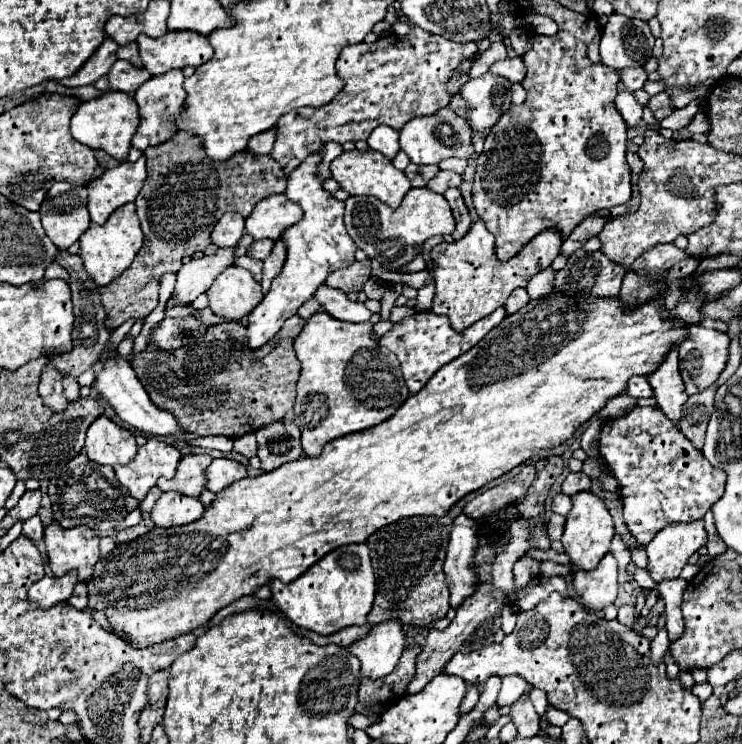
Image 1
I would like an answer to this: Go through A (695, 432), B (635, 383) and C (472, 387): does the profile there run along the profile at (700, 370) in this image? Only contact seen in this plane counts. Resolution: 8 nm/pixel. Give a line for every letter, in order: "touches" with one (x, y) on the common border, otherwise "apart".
A: touches (702, 390)
B: apart
C: touches (686, 335)

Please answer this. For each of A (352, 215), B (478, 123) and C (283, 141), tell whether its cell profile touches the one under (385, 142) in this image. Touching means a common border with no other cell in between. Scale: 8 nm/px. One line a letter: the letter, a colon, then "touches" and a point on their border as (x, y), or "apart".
A: apart
B: apart
C: touches (380, 124)

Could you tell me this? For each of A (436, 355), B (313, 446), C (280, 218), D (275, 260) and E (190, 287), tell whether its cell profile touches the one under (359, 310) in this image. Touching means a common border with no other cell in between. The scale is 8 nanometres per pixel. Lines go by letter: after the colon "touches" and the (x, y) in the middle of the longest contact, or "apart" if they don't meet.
A: apart
B: touches (343, 320)
C: apart
D: apart
E: apart

